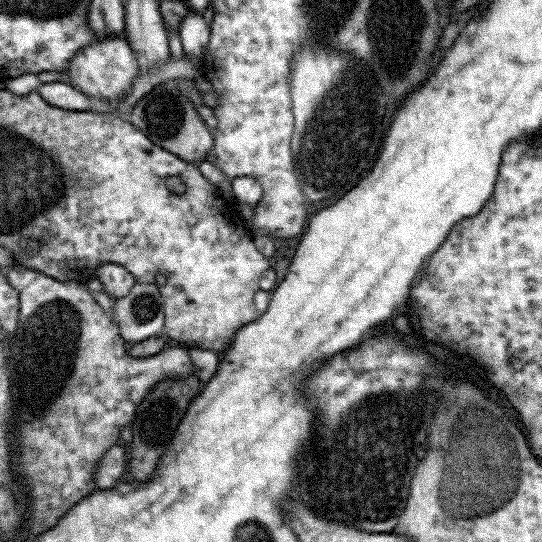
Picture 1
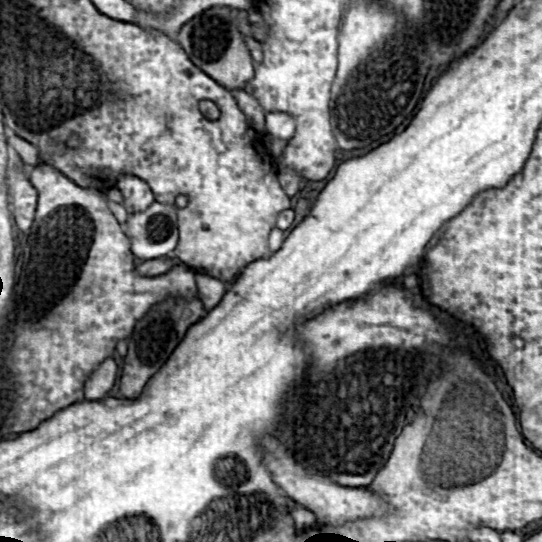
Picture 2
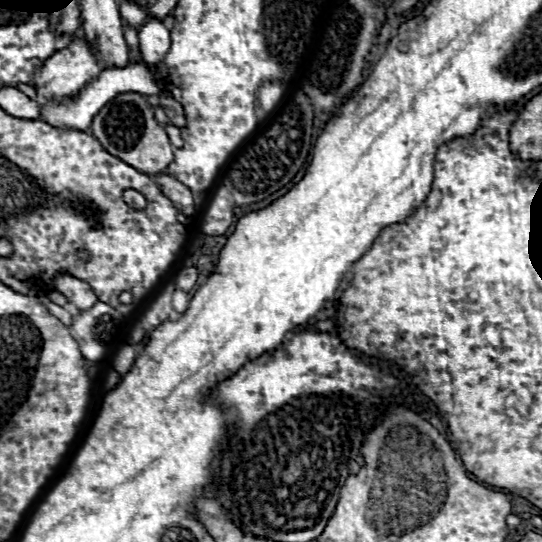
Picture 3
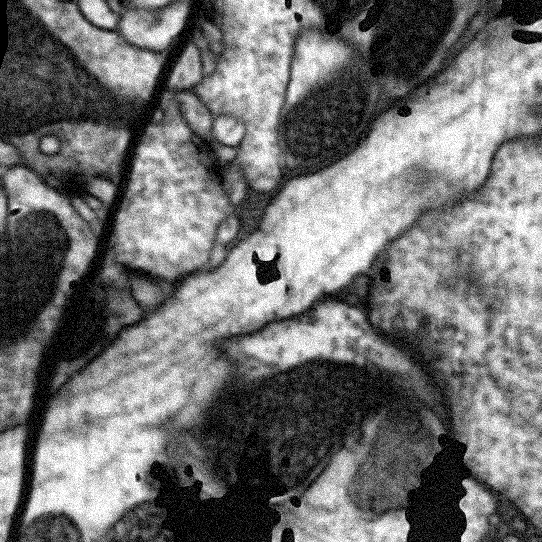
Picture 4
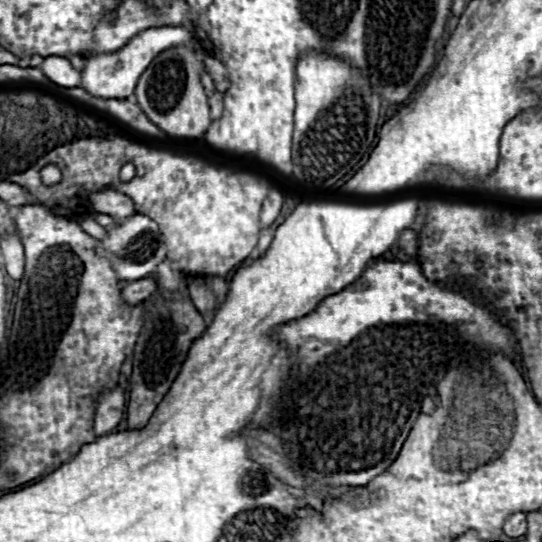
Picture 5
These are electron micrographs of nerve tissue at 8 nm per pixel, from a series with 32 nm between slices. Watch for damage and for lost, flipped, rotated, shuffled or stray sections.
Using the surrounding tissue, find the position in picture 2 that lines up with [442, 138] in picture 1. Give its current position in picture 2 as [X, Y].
[481, 107]

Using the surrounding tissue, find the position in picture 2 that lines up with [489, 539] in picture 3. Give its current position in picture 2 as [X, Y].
[536, 506]

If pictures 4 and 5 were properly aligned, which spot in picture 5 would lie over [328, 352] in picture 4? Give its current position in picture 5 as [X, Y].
[387, 315]

